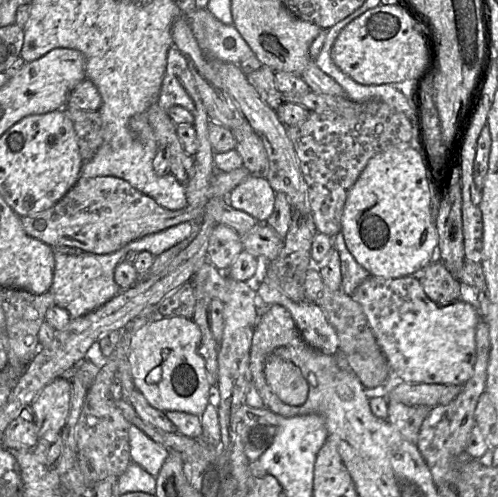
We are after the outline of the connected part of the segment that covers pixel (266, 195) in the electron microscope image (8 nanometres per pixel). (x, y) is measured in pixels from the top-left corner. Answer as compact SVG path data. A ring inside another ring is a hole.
M249 176L236 186L228 196L230 205L266 223L274 210L276 192L265 177Z

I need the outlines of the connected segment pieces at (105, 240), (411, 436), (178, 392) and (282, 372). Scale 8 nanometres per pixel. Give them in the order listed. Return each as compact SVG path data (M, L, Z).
M80 176L53 207L36 215L20 217L20 221L30 237L51 247L69 246L93 254L109 254L148 234L183 222L199 222L202 216L203 208L165 209L127 181L115 176Z
M388 401L387 421L409 442L416 445L429 406L409 406Z
M155 317L132 337L128 361L135 388L161 411L201 415L211 402L212 386L205 362L198 353L201 334L190 318Z
M273 352L264 365L264 374L272 391L290 406L302 405L308 396L308 383L300 369L280 354Z

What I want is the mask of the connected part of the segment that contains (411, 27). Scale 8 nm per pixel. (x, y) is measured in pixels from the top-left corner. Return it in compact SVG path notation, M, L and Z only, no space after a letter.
M379 5L349 23L332 48L335 65L362 85L385 85L413 81L421 72L426 51L414 20L397 5Z

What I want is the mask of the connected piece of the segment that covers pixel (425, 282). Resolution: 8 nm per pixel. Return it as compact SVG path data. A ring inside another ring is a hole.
M432 261L416 276L427 297L440 307L448 306L462 298L462 284L444 266L442 261Z

